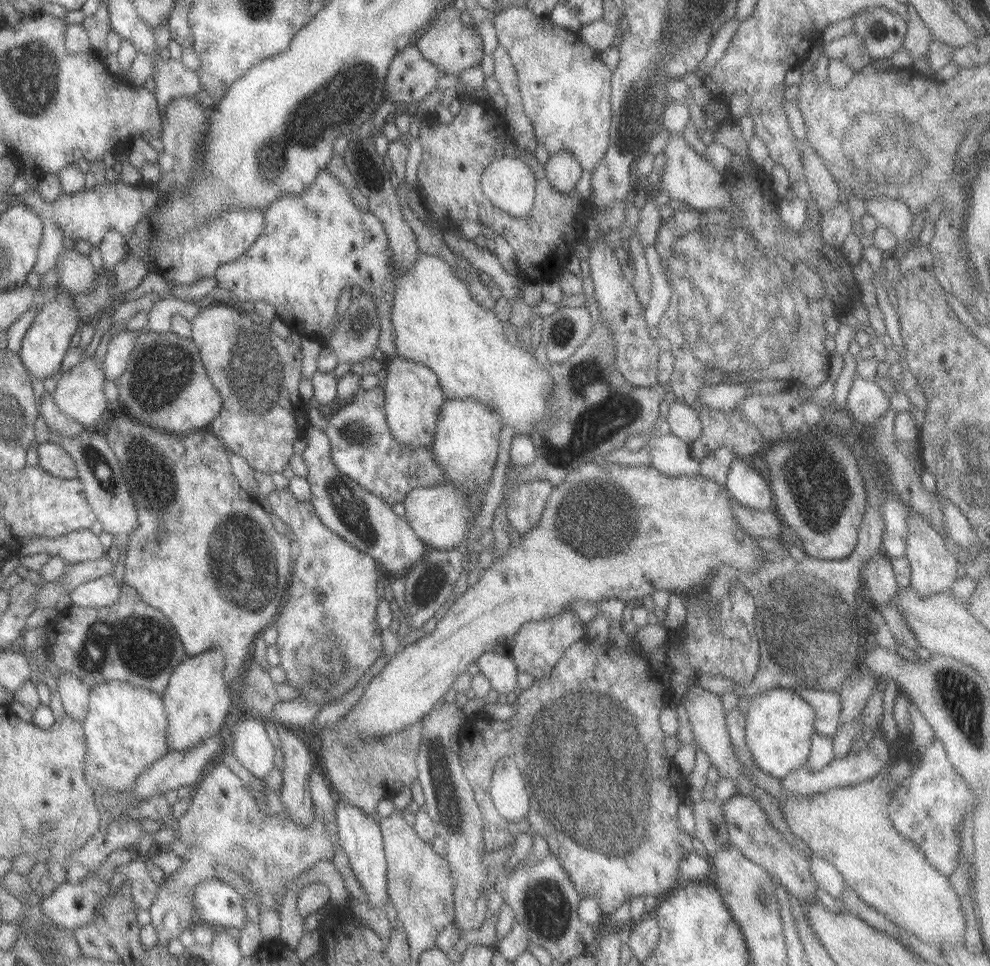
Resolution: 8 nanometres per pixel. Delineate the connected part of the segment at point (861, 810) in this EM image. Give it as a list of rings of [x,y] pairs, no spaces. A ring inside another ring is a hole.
[[[907,753],[902,758],[892,757],[881,770],[870,779],[858,782],[853,786],[830,788],[819,794],[809,797],[794,797],[785,793],[779,810],[787,830],[797,840],[801,840],[809,852],[817,858],[824,858],[829,865],[839,873],[844,886],[855,894],[867,907],[875,910],[881,917],[893,923],[897,928],[912,934],[917,939],[917,946],[930,945],[931,947],[945,950],[953,946],[961,946],[964,942],[963,914],[955,892],[951,890],[945,876],[935,872],[917,850],[915,844],[899,836],[887,816],[889,792],[894,790],[898,782],[910,773],[913,753]]]

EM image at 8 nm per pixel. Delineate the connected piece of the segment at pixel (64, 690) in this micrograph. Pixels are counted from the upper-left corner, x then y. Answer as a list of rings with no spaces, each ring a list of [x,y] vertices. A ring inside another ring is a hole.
[[[63,671],[57,677],[56,689],[64,714],[81,724],[88,709],[88,688],[75,675]]]

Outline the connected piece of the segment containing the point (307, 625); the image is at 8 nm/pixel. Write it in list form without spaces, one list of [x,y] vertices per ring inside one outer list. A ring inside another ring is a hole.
[[[272,489],[267,495],[267,504],[269,504],[269,510],[277,516],[277,518],[281,521],[281,523],[285,524],[287,528],[289,528],[290,538],[295,538],[295,542],[297,543],[298,549],[300,552],[295,557],[295,564],[291,567],[290,571],[290,580],[289,582],[289,594],[287,594],[287,602],[291,602],[291,604],[283,604],[283,608],[281,608],[281,612],[276,616],[276,619],[271,624],[277,630],[277,639],[275,641],[275,646],[277,647],[277,652],[279,655],[279,667],[285,674],[285,684],[290,684],[292,687],[296,688],[299,691],[299,697],[303,697],[304,699],[310,700],[314,702],[318,706],[318,710],[320,710],[323,704],[331,703],[340,698],[343,694],[347,693],[351,690],[355,684],[360,680],[362,676],[365,677],[369,666],[379,658],[382,654],[382,642],[380,639],[380,630],[376,625],[375,613],[376,606],[379,601],[377,597],[377,571],[379,565],[367,554],[363,554],[363,552],[359,552],[359,549],[347,544],[347,542],[343,541],[343,539],[339,539],[339,536],[332,534],[329,529],[323,526],[323,523],[319,521],[319,517],[314,513],[312,506],[309,501],[301,501],[295,499],[291,492],[287,489]],[[311,646],[311,650],[299,650],[297,652],[297,660],[295,660],[295,650],[297,648],[309,648]]]

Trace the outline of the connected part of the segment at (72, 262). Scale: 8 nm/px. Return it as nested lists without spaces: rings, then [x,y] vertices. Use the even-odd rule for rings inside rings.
[[[63,250],[52,269],[56,272],[58,288],[64,288],[71,295],[84,295],[93,288],[96,270],[83,252]]]

